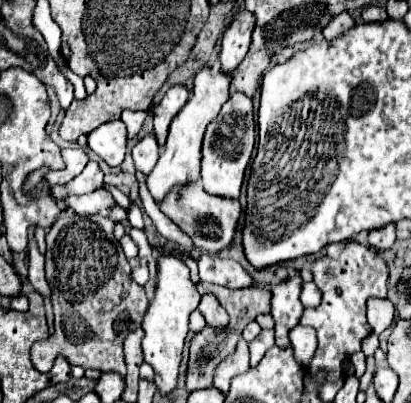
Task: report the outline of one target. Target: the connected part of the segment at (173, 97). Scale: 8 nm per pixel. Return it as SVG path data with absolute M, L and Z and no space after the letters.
M174 85L166 91L162 101L150 109L154 113L154 135L160 145L166 143L170 119L186 105L186 99L188 99L188 89L184 85Z

